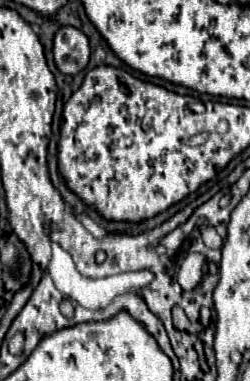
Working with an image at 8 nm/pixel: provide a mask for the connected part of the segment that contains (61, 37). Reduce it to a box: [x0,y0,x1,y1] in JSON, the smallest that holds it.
[53,26,91,74]

